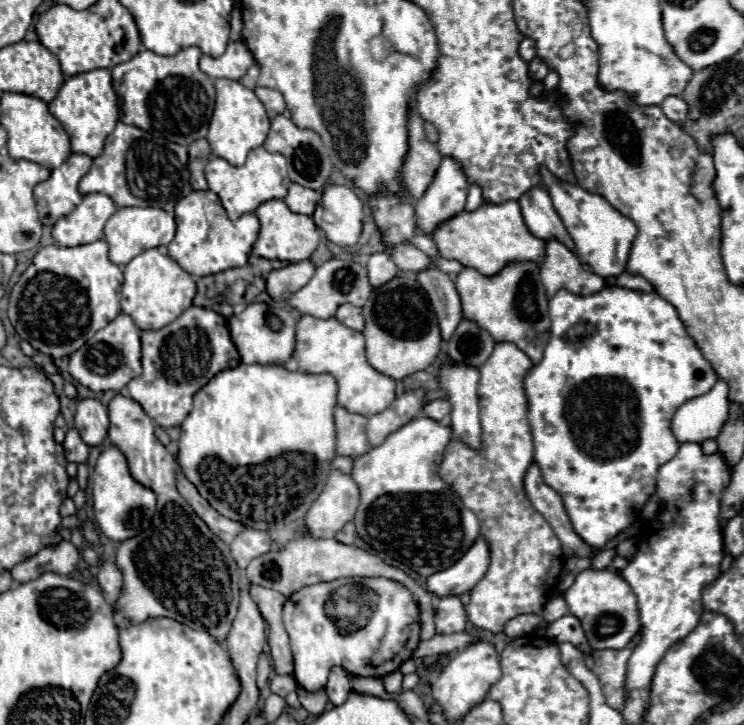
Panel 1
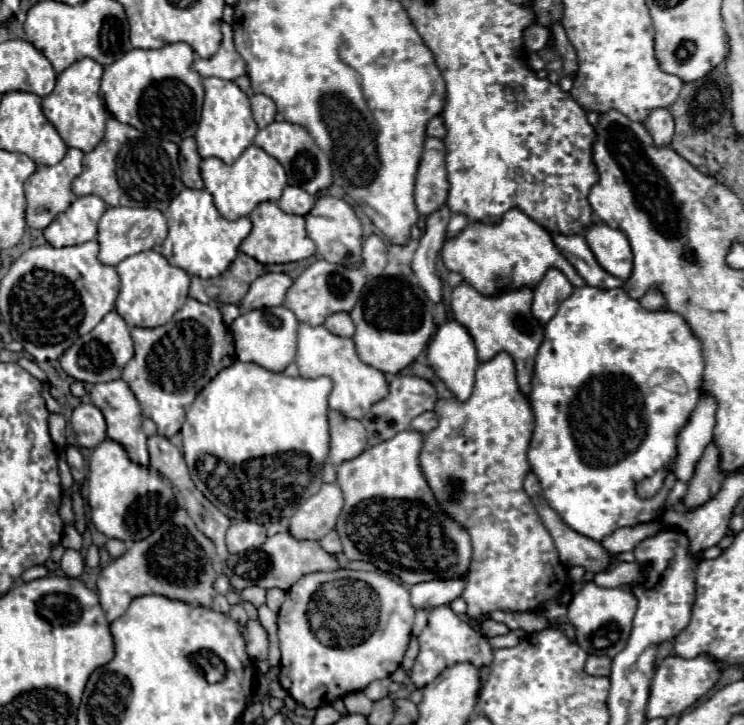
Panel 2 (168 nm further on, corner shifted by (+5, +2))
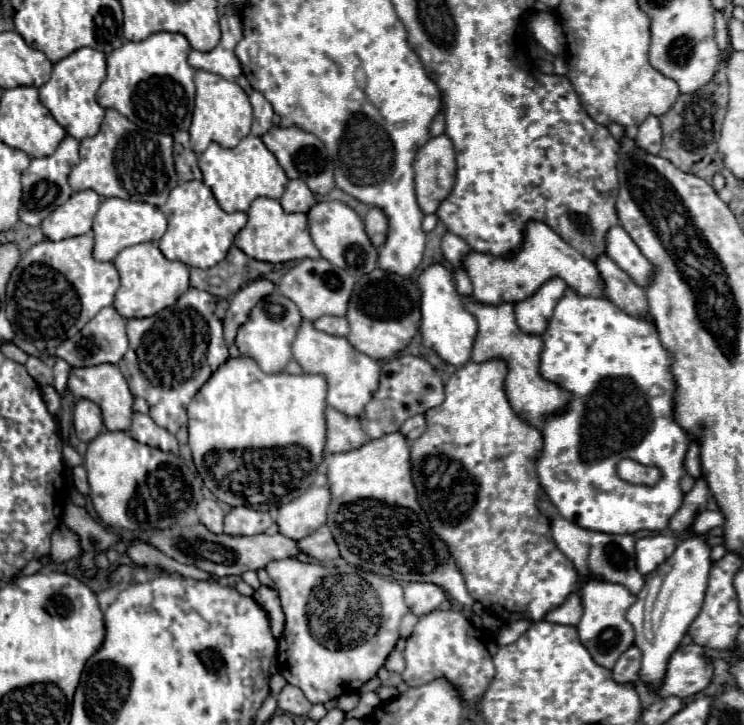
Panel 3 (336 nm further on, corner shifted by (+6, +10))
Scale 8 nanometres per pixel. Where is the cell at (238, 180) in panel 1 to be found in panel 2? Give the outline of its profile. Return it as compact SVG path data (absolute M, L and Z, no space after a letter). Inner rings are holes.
M248 146L234 164L224 164L220 158L206 158L200 164L206 190L212 194L218 212L226 220L238 220L248 216L262 202L278 202L286 188L286 174L276 158L268 156L258 146Z

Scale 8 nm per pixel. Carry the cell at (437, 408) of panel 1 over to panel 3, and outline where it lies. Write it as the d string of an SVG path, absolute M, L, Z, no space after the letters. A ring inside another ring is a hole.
M415 414L415 416L411 416L399 430L405 434L407 440L415 440L415 438L419 438L419 436L425 432L425 428L427 428L425 414Z

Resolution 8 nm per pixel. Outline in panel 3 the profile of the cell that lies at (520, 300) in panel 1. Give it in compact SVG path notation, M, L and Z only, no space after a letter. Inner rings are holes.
M463 296L461 300L479 324L471 360L473 362L485 362L485 360L491 360L491 358L505 360L507 368L509 368L507 378L505 378L505 392L507 392L511 408L519 414L519 418L523 418L525 422L531 422L537 428L541 428L545 416L553 414L553 412L559 412L567 404L567 400L571 398L569 392L555 386L553 382L543 380L541 374L539 374L539 354L541 354L541 348L543 348L541 336L525 334L517 326L515 306L511 302L503 302L503 304L493 306L493 304L481 304L481 302L473 300L471 296Z

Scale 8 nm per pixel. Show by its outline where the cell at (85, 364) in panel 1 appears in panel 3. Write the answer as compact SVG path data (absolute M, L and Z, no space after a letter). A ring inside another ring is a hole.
M113 306L103 308L87 326L75 334L75 338L69 338L67 342L61 342L57 346L57 358L63 358L73 368L85 368L85 366L97 366L97 364L117 364L123 354L127 352L127 332L125 332L125 318L117 314Z

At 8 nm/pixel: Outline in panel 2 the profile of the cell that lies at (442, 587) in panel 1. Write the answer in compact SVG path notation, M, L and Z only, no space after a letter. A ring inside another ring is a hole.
M466 578L432 580L432 582L414 584L410 588L412 606L422 608L422 610L434 610L436 606L450 604L454 598L458 598L462 594L464 584L466 584Z

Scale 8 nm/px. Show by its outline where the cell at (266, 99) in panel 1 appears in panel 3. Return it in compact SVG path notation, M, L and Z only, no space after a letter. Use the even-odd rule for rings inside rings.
M257 90L251 92L249 102L253 106L253 114L255 114L255 122L251 128L253 136L263 136L271 126L273 126L273 106L265 100L265 96Z

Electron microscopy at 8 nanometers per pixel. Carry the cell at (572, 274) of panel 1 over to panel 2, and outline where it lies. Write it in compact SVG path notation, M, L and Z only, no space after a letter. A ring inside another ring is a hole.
M550 268L544 280L534 288L532 316L540 324L546 324L552 318L552 314L556 314L560 302L572 294L572 290L574 286L568 282L568 278L560 270Z

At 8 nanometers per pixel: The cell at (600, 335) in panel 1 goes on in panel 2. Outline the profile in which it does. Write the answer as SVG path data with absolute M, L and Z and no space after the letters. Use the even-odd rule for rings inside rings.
M582 286L582 288L574 288L572 296L566 298L560 306L556 316L546 324L544 330L544 342L538 350L536 356L536 364L534 364L534 378L532 378L532 394L530 394L530 404L532 404L532 412L534 412L534 434L532 434L532 442L530 442L530 450L528 450L528 462L532 466L532 472L536 474L536 478L540 480L542 486L542 494L546 498L546 502L560 514L560 518L576 532L592 538L592 540L604 540L606 536L610 536L614 530L622 528L622 526L636 526L636 524L648 524L652 522L660 508L666 504L666 496L672 490L676 478L674 472L668 472L668 482L666 486L648 500L642 500L636 494L636 482L644 480L648 476L652 476L656 470L662 470L668 462L672 462L676 458L676 434L680 434L680 426L684 426L684 422L688 422L692 410L696 408L696 402L700 400L700 382L702 382L702 372L704 372L704 360L702 360L702 348L700 342L692 336L690 328L686 326L684 318L680 314L668 312L668 310L646 310L638 300L630 298L622 288L614 288L614 290L598 290L592 286ZM656 370L664 370L666 376L680 376L680 380L684 382L684 388L680 392L672 392L666 390L662 386L648 386L648 378L656 372Z

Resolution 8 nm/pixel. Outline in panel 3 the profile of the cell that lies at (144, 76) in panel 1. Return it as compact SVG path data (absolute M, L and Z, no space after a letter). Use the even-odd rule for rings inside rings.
M157 32L141 42L125 42L119 50L113 50L107 56L107 78L97 90L97 102L103 108L113 108L127 116L143 130L175 134L177 130L189 130L193 108L195 108L195 68L189 66L187 54L191 52L189 40L177 32Z

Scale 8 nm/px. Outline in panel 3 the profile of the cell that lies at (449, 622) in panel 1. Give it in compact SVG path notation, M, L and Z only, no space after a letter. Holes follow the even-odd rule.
M433 610L419 618L413 634L407 638L405 648L405 662L407 668L401 674L403 680L409 686L421 686L435 678L445 676L461 688L463 700L473 704L473 700L481 698L481 694L487 690L495 676L493 666L493 654L497 650L497 644L489 632L483 632L475 628L461 612L457 610Z

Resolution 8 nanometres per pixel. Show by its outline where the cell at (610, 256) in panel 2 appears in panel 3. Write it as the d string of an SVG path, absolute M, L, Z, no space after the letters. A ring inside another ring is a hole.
M621 226L609 228L605 236L605 254L639 286L647 286L647 278L651 276L651 264L647 262L647 258L643 258L641 250Z

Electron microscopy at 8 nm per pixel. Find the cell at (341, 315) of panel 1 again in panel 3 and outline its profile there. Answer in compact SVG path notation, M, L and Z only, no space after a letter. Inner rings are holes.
M323 316L313 322L313 326L321 332L333 334L333 336L347 336L349 334L349 322L341 316Z

